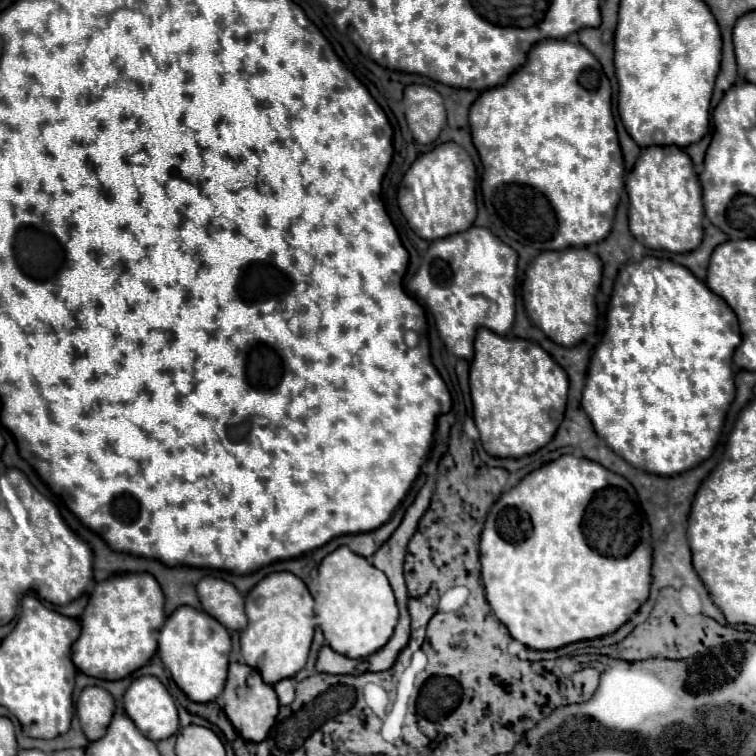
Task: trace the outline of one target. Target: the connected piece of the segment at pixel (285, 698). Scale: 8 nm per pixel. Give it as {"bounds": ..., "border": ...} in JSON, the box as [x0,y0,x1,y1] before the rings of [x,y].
{"bounds":[275,679,295,705],"border":[[[283,679],[279,683],[275,683],[275,691],[277,691],[277,697],[279,697],[279,703],[281,705],[289,705],[293,699],[295,699],[295,679]]]}

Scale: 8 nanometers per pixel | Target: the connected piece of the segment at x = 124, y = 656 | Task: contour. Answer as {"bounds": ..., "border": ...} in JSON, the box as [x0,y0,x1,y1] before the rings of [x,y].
{"bounds":[71,573,165,679],"border":[[[123,573],[97,583],[81,615],[81,635],[71,647],[79,671],[97,679],[123,679],[141,669],[157,651],[157,635],[165,623],[163,591],[149,573]]]}

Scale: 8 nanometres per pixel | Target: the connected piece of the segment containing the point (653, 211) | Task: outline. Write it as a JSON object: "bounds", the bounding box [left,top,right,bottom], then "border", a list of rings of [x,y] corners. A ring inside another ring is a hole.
{"bounds":[627,147,703,253],"border":[[[647,147],[627,175],[629,229],[633,237],[651,249],[687,253],[697,249],[703,237],[701,185],[689,155],[681,147]]]}

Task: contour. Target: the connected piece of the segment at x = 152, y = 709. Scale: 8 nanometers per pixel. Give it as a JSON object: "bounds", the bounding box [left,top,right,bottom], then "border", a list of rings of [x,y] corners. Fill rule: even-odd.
{"bounds":[125,677,179,741],"border":[[[137,677],[125,691],[125,711],[133,723],[153,741],[167,739],[179,731],[179,717],[173,697],[153,677]]]}

